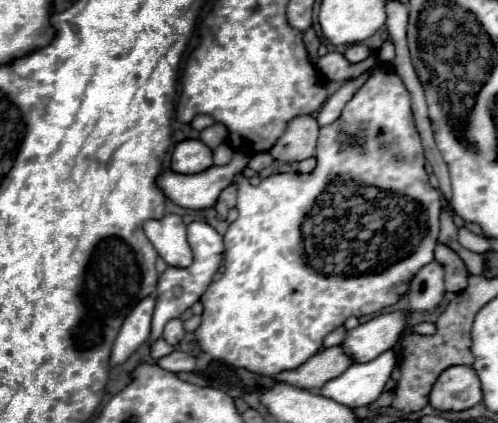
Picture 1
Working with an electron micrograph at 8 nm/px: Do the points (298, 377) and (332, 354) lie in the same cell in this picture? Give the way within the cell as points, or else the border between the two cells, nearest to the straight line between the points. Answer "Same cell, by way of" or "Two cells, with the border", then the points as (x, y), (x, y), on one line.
Same cell, by way of (303, 374)

